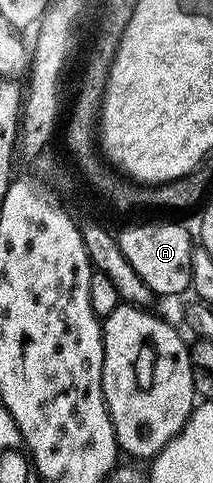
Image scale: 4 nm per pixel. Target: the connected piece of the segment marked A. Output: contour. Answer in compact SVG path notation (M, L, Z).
M135 224L117 239L133 270L150 286L156 297L179 296L191 285L191 236L179 224Z

